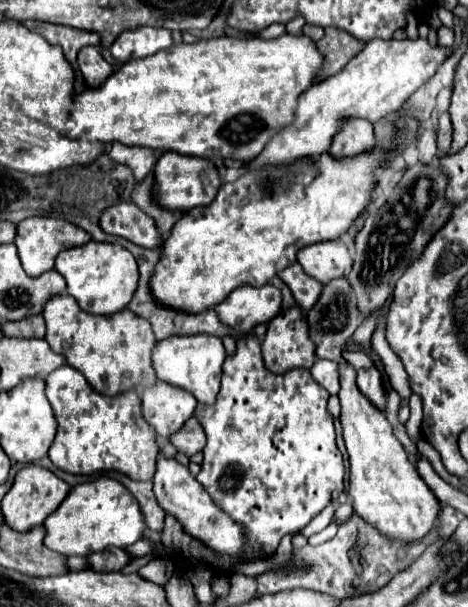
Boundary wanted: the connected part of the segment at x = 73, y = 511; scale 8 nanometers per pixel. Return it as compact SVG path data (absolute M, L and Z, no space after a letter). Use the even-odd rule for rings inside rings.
M98 477L70 489L60 507L46 519L44 545L66 557L92 555L106 547L126 547L144 537L146 519L134 495L112 477Z

